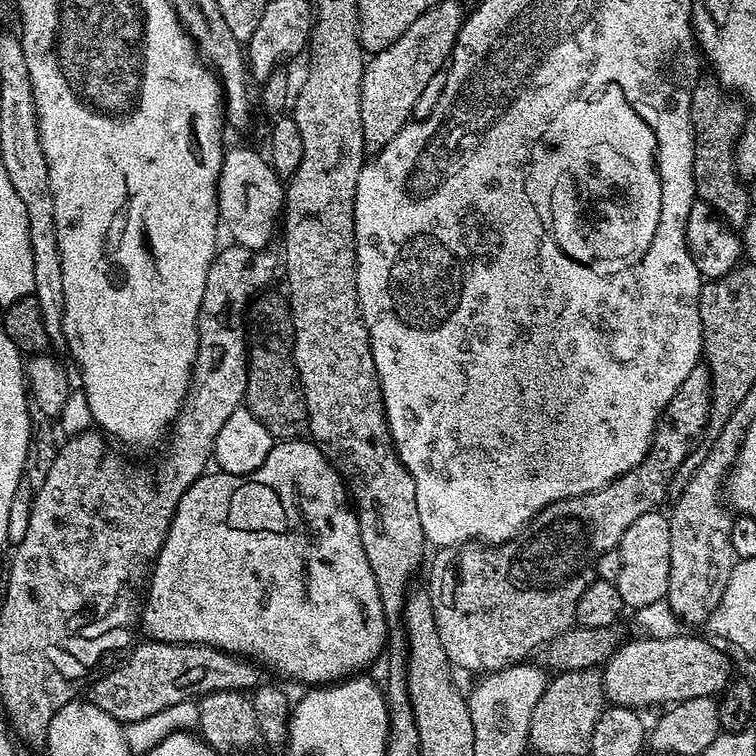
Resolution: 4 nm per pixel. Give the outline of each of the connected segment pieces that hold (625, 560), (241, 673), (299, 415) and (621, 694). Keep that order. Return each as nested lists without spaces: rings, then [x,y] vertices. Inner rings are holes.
[[[660,510],[642,514],[622,534],[618,545],[622,554],[622,570],[618,570],[615,586],[622,594],[622,602],[629,609],[637,610],[665,599],[670,586],[670,522]]]
[[[161,640],[143,643],[117,668],[91,681],[90,702],[106,710],[106,714],[123,725],[150,718],[175,704],[195,701],[211,692],[230,690],[247,693],[262,680],[259,663],[236,656],[233,652],[223,652],[221,648],[205,644],[167,644]]]
[[[260,290],[251,297],[246,313],[248,341],[248,385],[244,404],[270,430],[277,441],[295,440],[308,432],[308,411],[304,401],[304,387],[292,361],[294,326],[287,299],[273,290]]]
[[[648,636],[644,640],[628,640],[619,645],[616,651],[608,657],[603,665],[604,674],[604,699],[609,705],[618,708],[635,708],[645,710],[655,704],[659,706],[671,706],[681,704],[683,700],[690,698],[702,698],[703,696],[715,697],[723,693],[730,683],[733,675],[732,664],[724,652],[719,652],[711,639],[703,640],[700,636]]]

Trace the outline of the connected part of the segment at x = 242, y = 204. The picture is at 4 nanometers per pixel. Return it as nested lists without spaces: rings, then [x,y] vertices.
[[[229,147],[224,154],[222,170],[216,183],[216,205],[223,227],[235,243],[243,248],[267,249],[272,236],[272,223],[277,223],[284,210],[285,185],[278,179],[272,165],[252,148]]]

